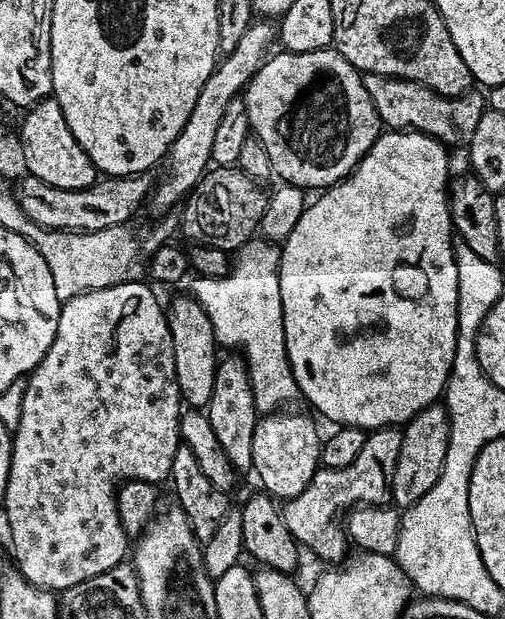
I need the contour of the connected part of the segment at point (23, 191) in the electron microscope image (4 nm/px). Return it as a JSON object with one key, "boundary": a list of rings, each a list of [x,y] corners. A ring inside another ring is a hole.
{"boundary":[[[147,173],[136,177],[108,177],[97,179],[89,187],[77,191],[65,191],[65,187],[53,187],[41,179],[23,175],[17,188],[19,205],[37,223],[46,229],[61,229],[68,233],[101,231],[105,227],[128,224],[131,216],[150,198],[153,181]]]}

